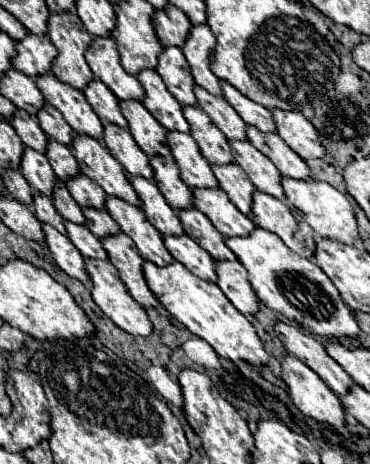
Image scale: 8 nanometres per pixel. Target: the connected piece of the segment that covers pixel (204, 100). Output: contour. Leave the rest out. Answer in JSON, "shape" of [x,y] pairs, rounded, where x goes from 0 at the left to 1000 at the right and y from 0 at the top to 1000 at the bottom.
{"shape":[[[527,185],[527,207],[538,216],[538,233],[549,233],[565,246],[565,254],[619,302],[668,302],[668,289],[662,289],[668,267],[608,211],[586,211],[559,194],[549,194],[543,185]]]}

